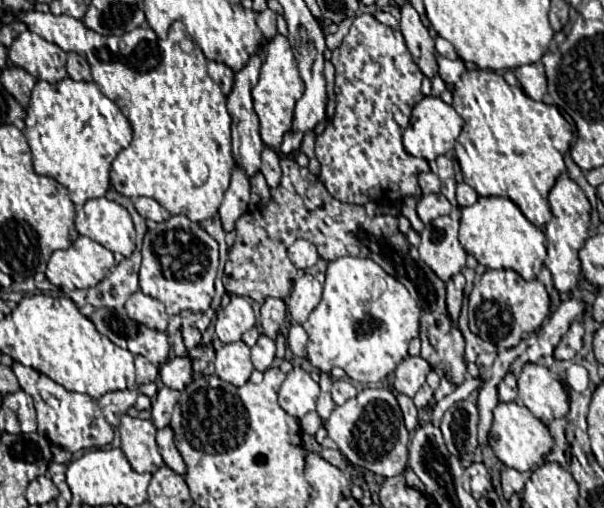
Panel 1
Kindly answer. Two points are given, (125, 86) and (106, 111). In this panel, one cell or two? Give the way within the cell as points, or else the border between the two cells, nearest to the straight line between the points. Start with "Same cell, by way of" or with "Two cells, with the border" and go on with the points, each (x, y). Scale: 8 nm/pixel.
Two cells, with the border (92, 81), (97, 83), (99, 90), (119, 107), (119, 110), (131, 123), (131, 143), (127, 148), (119, 152), (112, 166)

